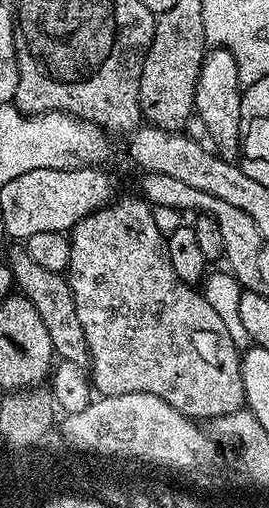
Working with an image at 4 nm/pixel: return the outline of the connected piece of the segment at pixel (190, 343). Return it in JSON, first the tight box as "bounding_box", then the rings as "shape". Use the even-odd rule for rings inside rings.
{"bounding_box":[66,197,245,420],"shape":[[[117,197],[111,204],[86,216],[72,227],[70,231],[70,264],[66,277],[70,284],[70,292],[74,292],[74,304],[78,304],[78,320],[82,324],[82,332],[86,332],[86,344],[90,359],[90,380],[97,395],[121,396],[123,393],[153,393],[161,397],[178,412],[193,420],[211,420],[221,418],[230,412],[241,409],[245,405],[244,385],[240,371],[241,351],[234,344],[230,332],[226,332],[226,324],[218,317],[218,312],[206,304],[203,293],[195,285],[182,281],[178,272],[174,272],[174,264],[170,264],[166,235],[154,224],[153,207],[145,202],[143,197]]]}

